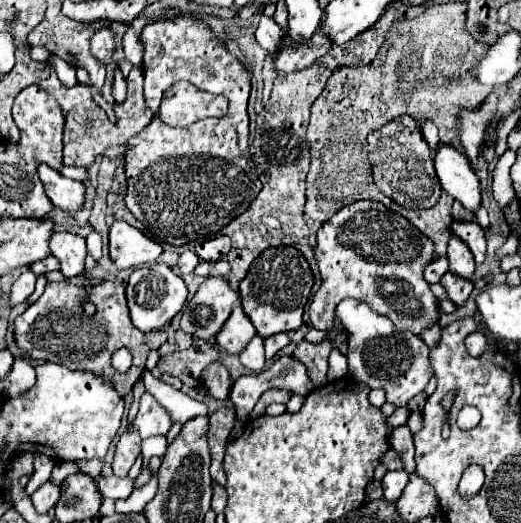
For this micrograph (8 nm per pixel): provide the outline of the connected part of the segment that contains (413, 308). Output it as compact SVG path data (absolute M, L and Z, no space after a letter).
M353 201L345 205L317 231L313 253L321 273L321 287L309 307L315 329L329 329L337 303L347 297L365 301L373 311L389 317L397 331L421 333L429 323L439 321L437 299L423 279L423 267L433 261L433 243L383 203Z

